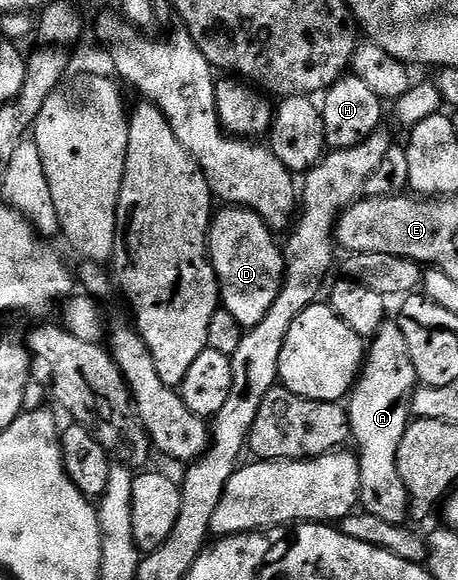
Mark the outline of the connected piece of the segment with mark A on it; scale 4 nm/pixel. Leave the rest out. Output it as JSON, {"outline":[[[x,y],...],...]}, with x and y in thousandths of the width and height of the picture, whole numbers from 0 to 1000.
{"outline":[[[838,557],[799,597],[784,653],[753,703],[784,790],[784,871],[790,883],[860,905],[882,903],[893,891],[884,833],[876,833],[867,812],[867,778],[893,731],[897,681],[908,669],[906,634],[893,619],[884,578],[869,557]]]}

